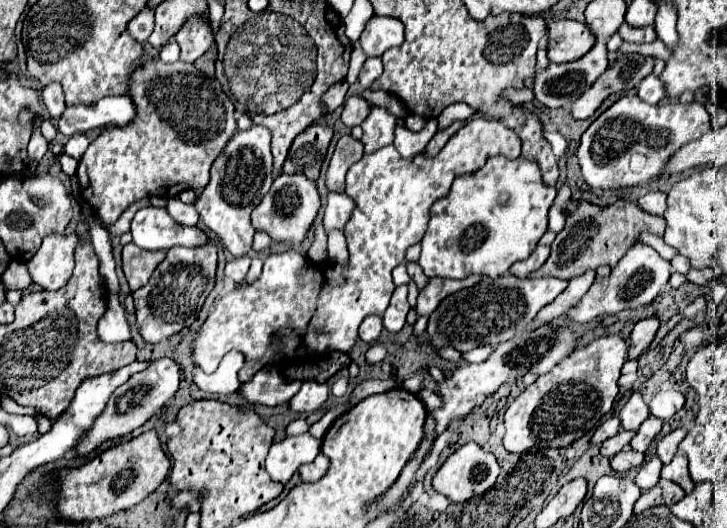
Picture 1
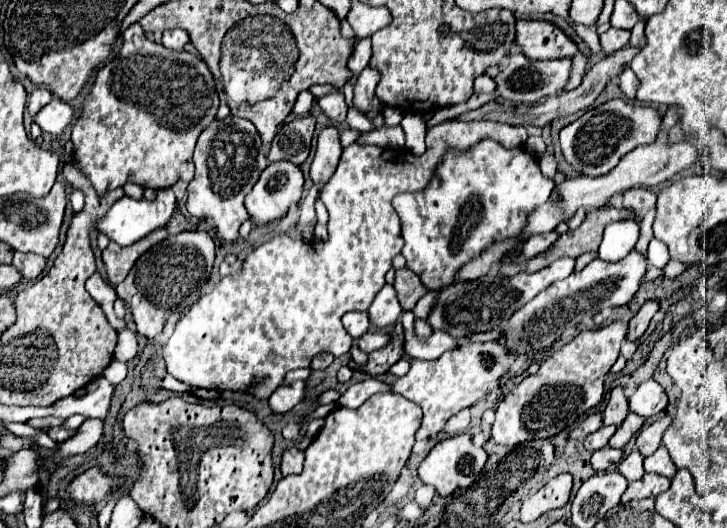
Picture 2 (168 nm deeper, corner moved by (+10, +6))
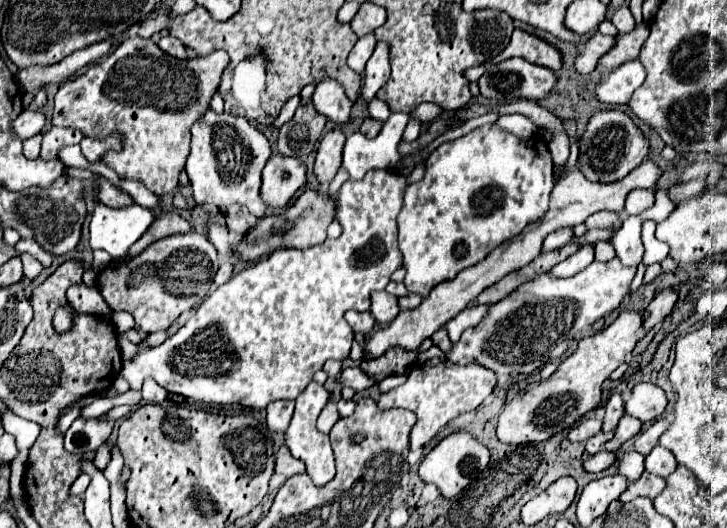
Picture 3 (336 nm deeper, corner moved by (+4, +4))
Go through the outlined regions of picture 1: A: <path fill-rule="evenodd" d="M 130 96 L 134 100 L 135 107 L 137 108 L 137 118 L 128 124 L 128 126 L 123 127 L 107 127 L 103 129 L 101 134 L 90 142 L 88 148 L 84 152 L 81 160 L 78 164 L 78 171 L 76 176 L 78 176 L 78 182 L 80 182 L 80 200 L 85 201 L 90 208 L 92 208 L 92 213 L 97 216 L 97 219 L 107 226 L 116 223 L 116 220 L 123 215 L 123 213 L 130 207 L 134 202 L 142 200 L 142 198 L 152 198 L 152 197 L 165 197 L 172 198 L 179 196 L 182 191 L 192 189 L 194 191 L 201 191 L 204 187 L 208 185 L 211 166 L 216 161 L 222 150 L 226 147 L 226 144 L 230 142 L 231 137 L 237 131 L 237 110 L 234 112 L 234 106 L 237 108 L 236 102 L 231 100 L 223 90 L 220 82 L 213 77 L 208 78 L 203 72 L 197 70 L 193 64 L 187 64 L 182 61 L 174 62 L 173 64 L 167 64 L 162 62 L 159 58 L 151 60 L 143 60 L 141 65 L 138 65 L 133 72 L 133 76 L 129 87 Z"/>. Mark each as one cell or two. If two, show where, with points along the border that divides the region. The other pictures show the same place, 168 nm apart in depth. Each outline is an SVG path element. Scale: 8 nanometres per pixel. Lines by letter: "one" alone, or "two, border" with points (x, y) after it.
A: one

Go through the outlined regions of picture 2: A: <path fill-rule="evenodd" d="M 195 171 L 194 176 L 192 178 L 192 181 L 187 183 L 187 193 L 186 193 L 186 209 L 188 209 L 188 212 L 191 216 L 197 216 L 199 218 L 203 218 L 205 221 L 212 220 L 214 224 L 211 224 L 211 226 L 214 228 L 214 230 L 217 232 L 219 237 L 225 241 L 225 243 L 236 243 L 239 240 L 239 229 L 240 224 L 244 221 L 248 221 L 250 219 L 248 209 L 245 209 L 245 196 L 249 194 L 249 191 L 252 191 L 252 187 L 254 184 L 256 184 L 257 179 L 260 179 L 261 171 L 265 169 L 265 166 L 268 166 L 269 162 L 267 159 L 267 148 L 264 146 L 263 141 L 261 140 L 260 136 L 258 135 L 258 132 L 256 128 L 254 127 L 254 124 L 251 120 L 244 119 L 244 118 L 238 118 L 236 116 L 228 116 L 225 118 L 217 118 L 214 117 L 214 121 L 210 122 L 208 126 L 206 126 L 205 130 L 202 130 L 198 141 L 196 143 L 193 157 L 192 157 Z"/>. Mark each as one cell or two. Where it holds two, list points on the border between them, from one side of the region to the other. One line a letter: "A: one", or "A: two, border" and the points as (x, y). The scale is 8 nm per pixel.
A: one

